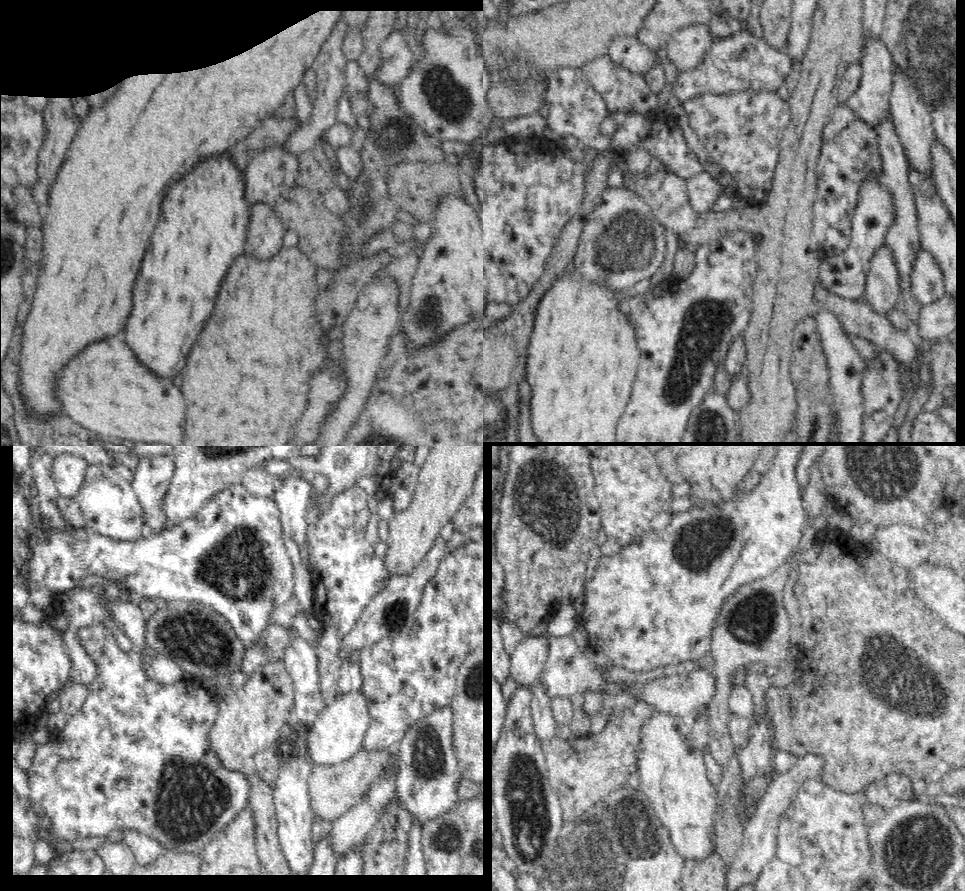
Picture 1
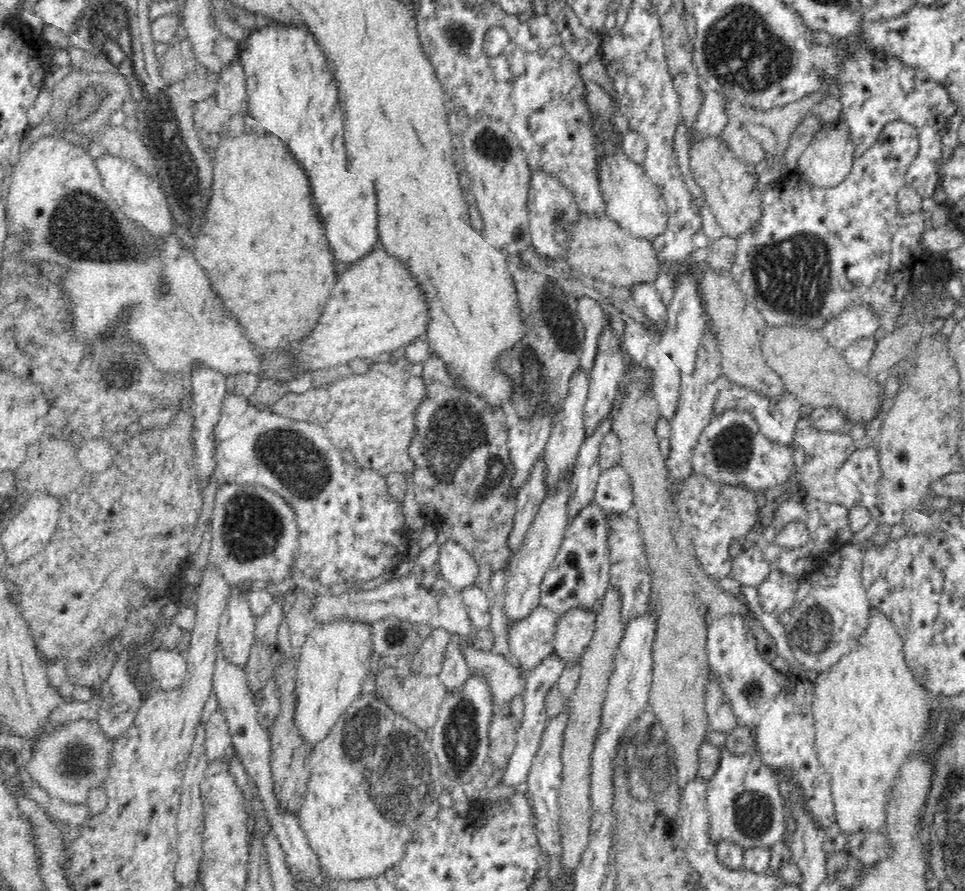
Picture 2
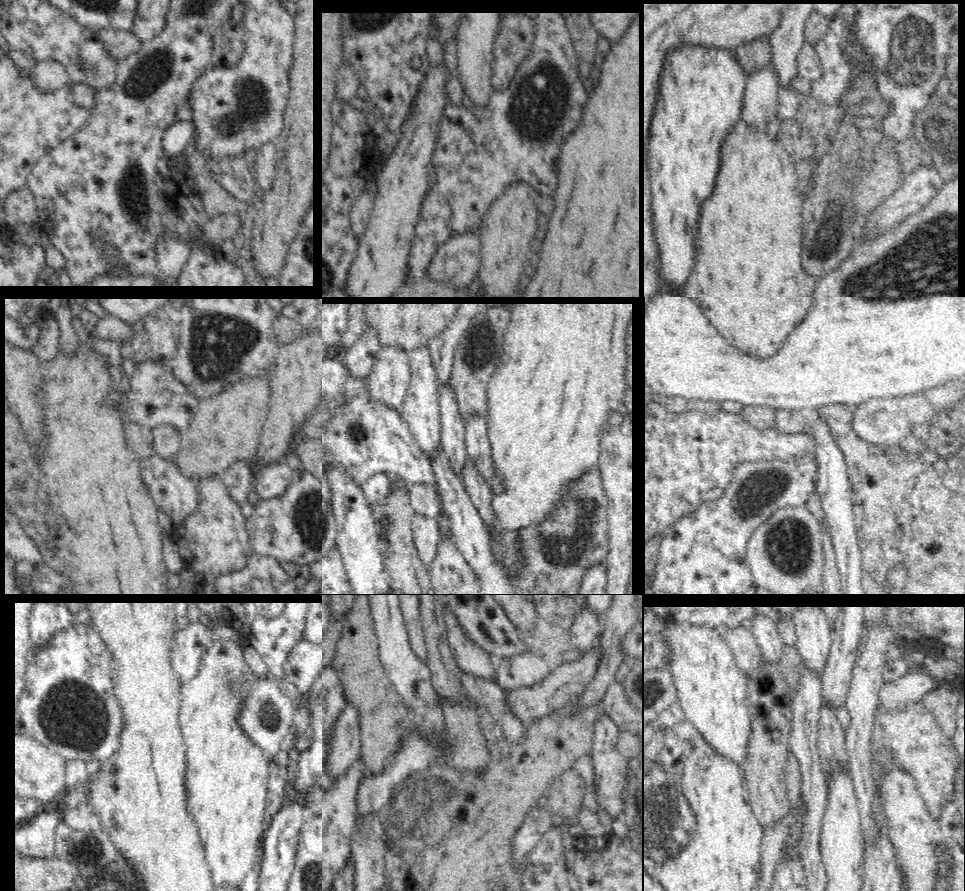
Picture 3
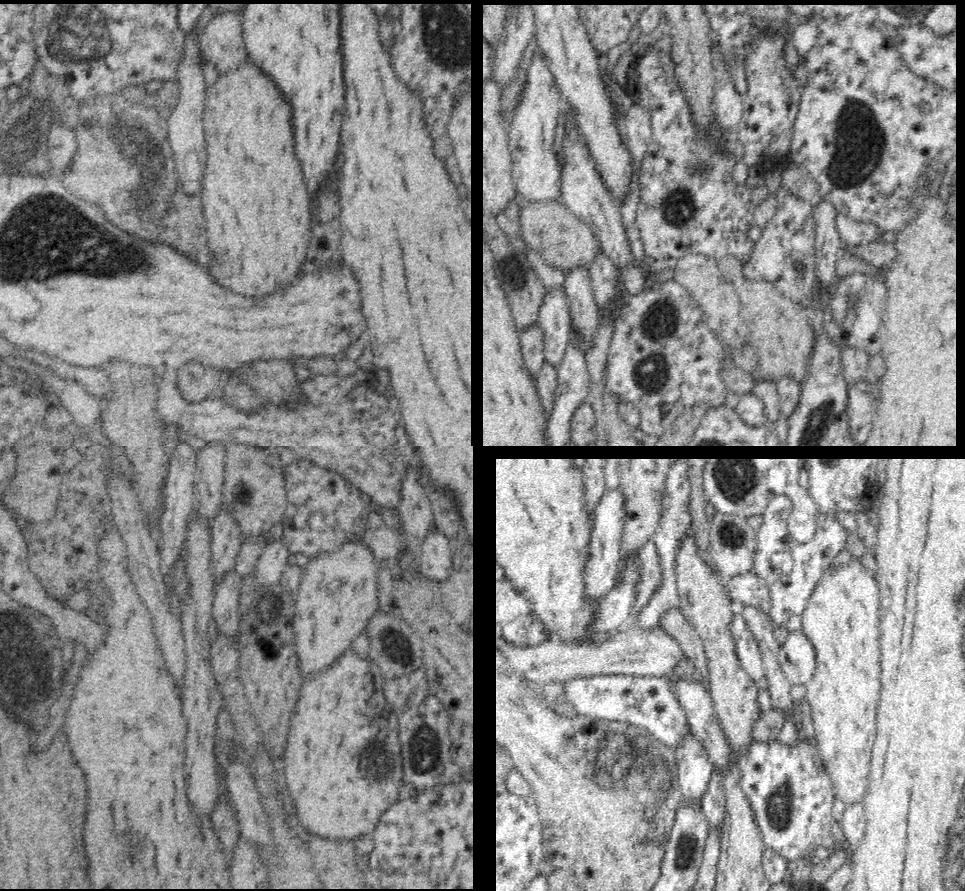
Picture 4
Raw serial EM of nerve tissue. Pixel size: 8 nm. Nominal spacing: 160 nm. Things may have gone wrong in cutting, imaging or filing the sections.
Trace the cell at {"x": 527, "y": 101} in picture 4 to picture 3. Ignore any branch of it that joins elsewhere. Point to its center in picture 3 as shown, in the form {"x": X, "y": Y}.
{"x": 455, "y": 263}

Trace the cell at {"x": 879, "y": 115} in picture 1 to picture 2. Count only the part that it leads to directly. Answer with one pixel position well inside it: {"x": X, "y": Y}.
{"x": 607, "y": 376}

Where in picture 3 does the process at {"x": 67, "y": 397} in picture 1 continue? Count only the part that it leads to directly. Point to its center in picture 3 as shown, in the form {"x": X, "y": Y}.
{"x": 913, "y": 316}

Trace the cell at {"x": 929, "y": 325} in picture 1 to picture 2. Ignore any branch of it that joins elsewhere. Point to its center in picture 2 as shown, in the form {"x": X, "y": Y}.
{"x": 505, "y": 683}

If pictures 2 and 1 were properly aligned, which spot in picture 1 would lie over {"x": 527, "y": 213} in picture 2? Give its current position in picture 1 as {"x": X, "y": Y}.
{"x": 458, "y": 733}

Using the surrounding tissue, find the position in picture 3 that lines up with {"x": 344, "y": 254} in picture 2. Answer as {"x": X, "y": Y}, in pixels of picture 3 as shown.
{"x": 681, "y": 292}

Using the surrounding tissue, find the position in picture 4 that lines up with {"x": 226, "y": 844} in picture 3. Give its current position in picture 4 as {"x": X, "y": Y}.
{"x": 854, "y": 775}

